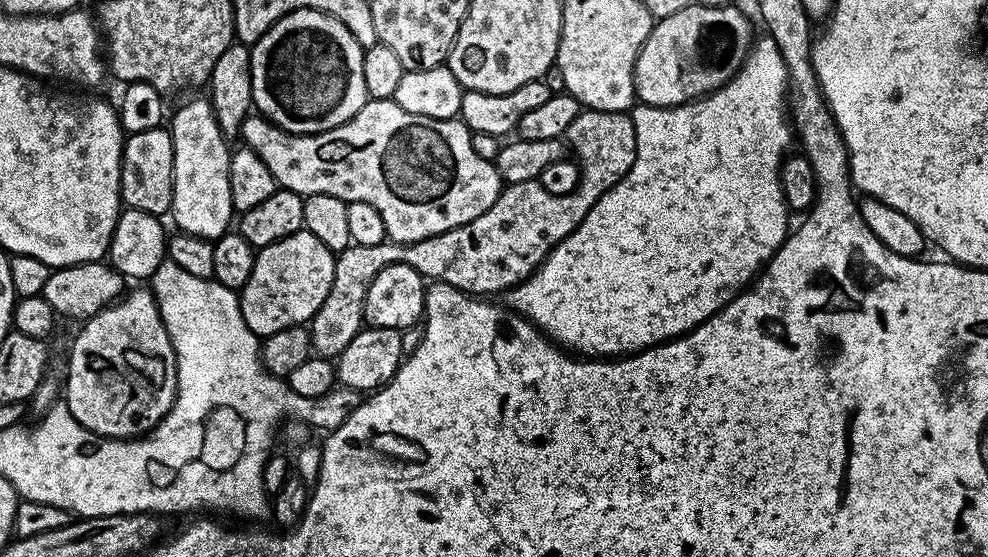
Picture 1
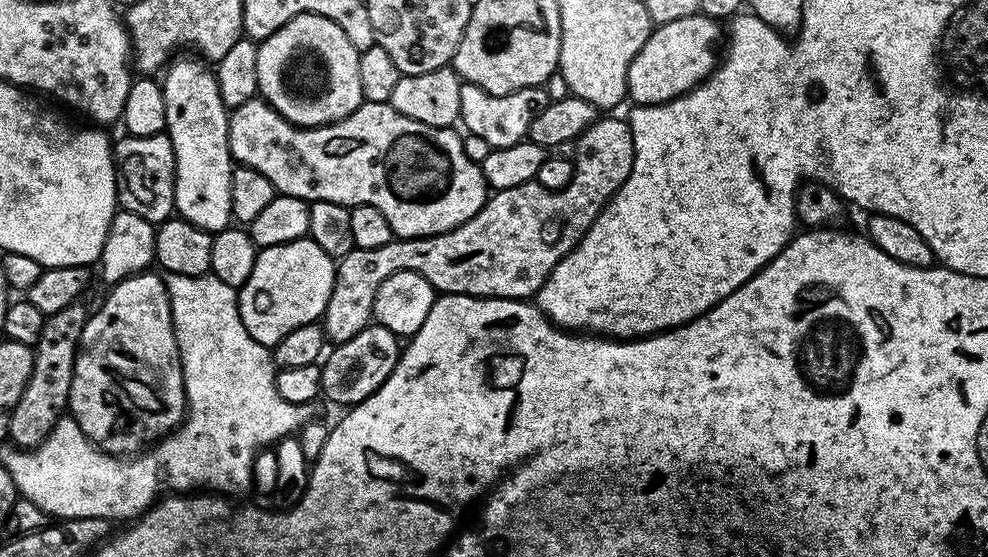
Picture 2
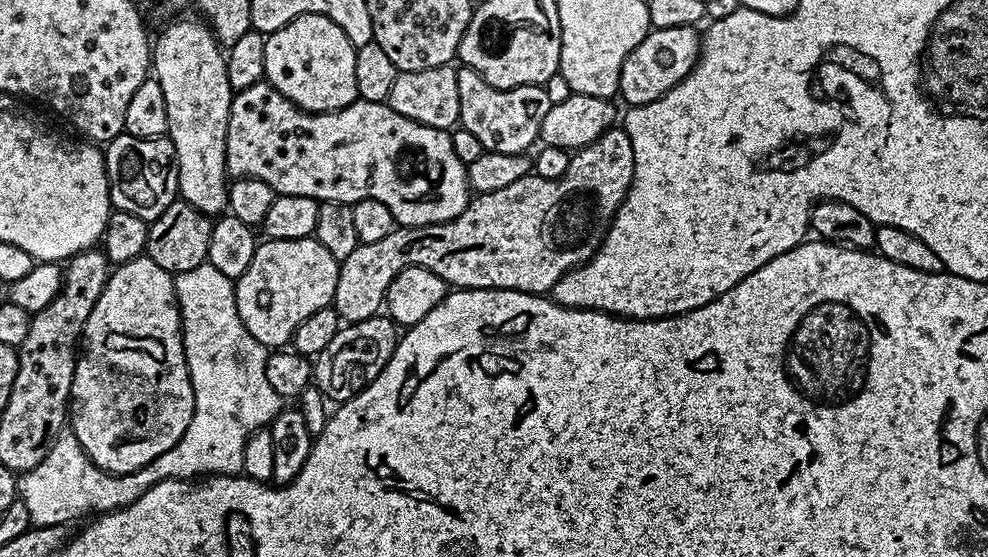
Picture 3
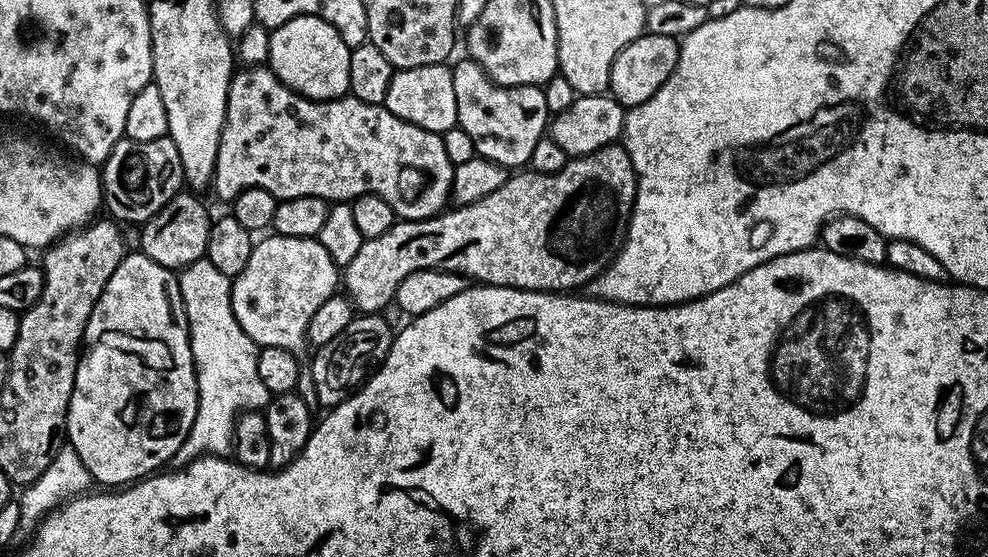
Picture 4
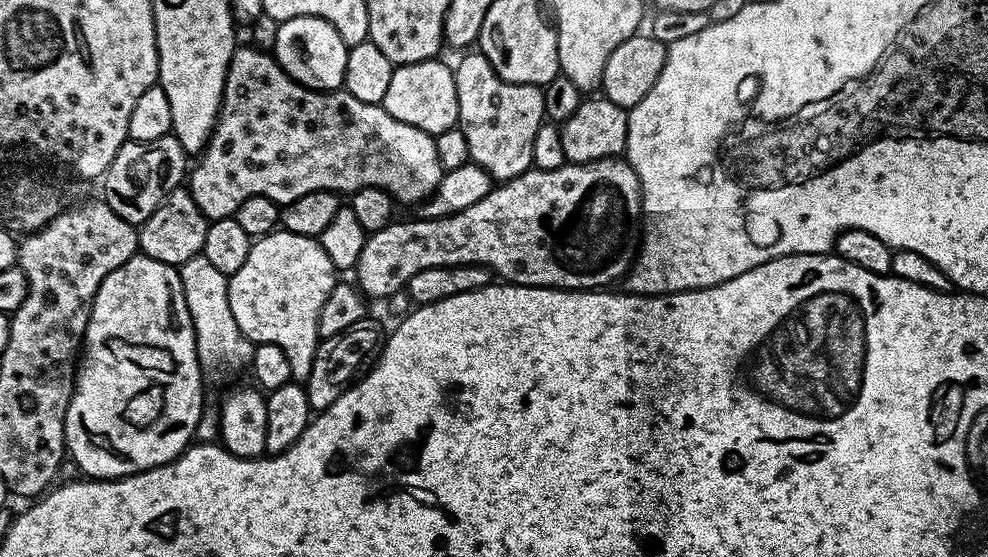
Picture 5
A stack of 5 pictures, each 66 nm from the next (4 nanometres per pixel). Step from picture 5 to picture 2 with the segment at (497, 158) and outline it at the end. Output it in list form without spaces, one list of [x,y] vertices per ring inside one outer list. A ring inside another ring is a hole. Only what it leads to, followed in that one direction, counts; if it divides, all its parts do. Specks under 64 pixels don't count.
[[[467,82],[460,85],[460,118],[468,132],[490,142],[492,149],[514,146],[527,137],[534,118],[550,103],[544,86],[514,90],[510,94],[490,94]]]

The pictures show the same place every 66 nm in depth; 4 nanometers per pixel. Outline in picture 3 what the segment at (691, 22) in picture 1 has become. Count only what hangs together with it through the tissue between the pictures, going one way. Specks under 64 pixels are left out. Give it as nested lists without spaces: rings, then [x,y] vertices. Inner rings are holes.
[[[693,26],[652,28],[648,36],[630,50],[626,62],[622,62],[619,99],[624,99],[628,106],[649,104],[661,100],[671,88],[678,86],[678,82],[686,79],[700,59],[702,36],[696,31]]]

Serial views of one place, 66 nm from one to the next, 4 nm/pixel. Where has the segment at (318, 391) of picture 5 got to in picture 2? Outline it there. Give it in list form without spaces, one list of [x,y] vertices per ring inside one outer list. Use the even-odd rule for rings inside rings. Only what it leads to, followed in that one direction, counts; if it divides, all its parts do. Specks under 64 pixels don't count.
[[[369,323],[367,328],[358,330],[358,334],[354,334],[346,342],[335,345],[323,357],[320,369],[323,395],[328,395],[334,403],[344,404],[343,406],[360,404],[367,396],[374,394],[374,390],[378,390],[382,382],[386,382],[386,378],[390,378],[394,366],[400,361],[401,351],[401,337],[396,336],[386,326]]]

